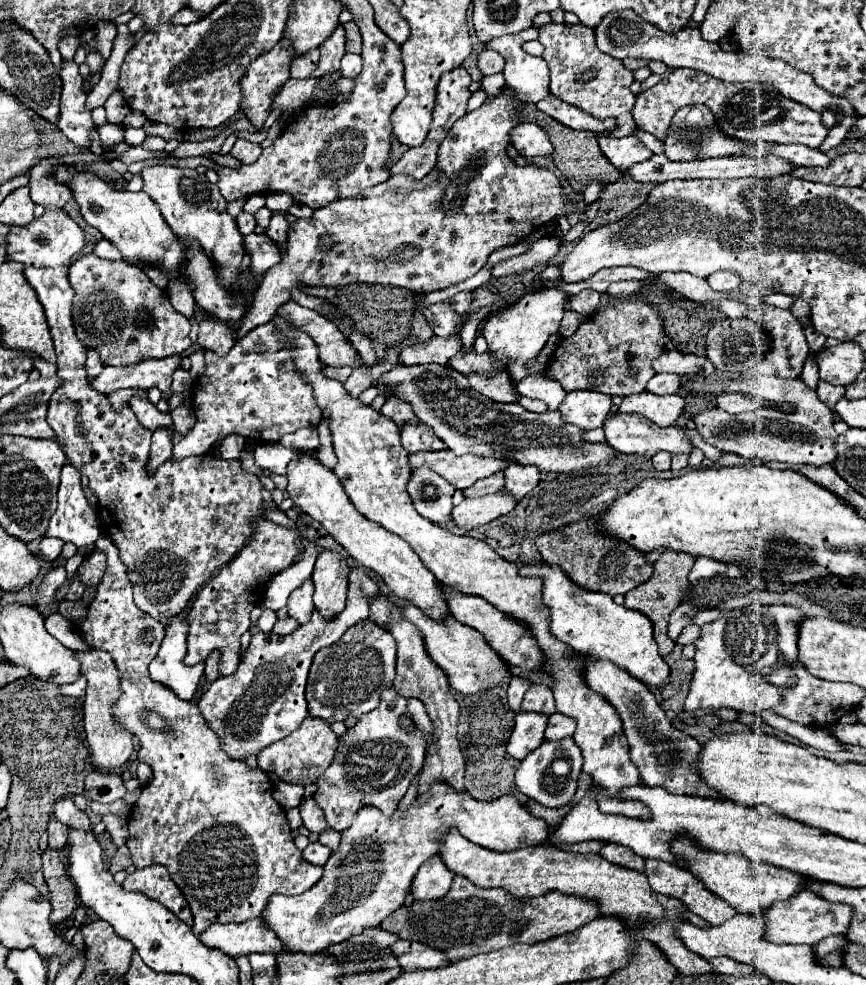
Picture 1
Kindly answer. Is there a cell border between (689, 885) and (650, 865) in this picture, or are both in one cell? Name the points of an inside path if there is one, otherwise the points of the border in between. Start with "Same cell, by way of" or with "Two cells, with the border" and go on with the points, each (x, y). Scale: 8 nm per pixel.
Same cell, by way of (685, 878)

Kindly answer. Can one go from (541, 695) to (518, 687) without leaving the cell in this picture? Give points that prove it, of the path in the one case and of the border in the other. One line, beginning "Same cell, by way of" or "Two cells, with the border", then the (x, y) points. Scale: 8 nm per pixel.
Two cells, with the border (521, 711), (521, 706), (525, 694), (532, 685)

